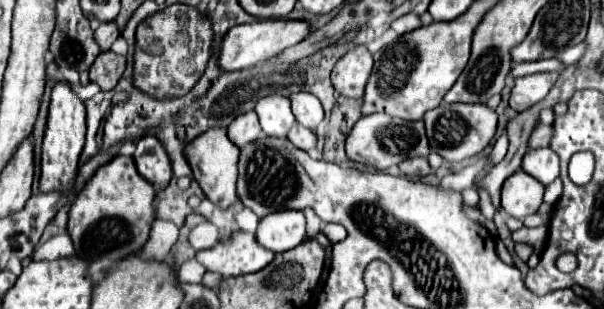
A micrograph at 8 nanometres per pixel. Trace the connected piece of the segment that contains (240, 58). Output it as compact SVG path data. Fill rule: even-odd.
M258 20L254 24L234 26L232 30L226 32L222 40L218 66L222 72L234 72L234 70L244 70L244 68L262 64L264 60L280 54L284 48L298 44L308 34L310 34L308 24L300 20Z

